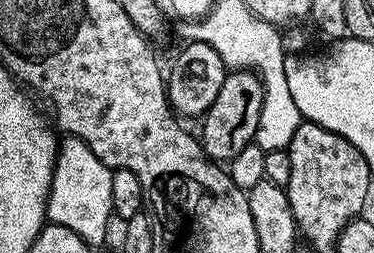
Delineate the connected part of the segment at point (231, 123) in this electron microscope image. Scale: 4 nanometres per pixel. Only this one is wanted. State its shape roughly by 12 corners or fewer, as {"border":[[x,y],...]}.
{"border":[[229,70],[199,122],[207,157],[227,164],[259,134],[253,71]]}

